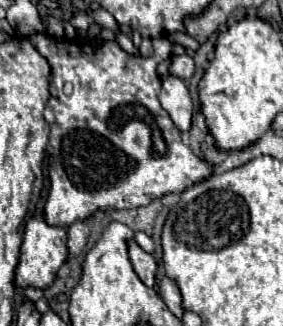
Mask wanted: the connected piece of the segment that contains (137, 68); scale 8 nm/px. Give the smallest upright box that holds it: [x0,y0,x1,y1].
[31,33,215,229]

